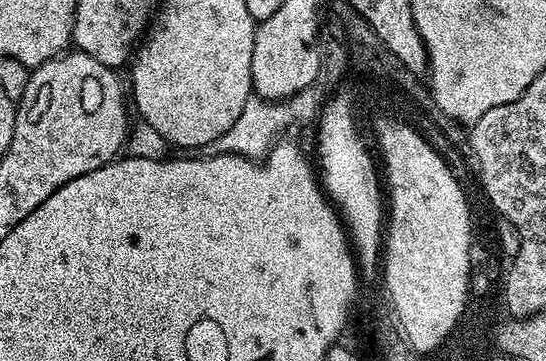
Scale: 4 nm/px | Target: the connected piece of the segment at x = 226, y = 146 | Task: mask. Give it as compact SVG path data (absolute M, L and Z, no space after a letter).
M307 89L285 101L271 101L251 97L244 105L244 109L240 109L240 117L236 117L236 121L232 121L232 129L228 129L228 133L216 137L216 141L208 144L204 149L205 154L242 155L246 159L255 161L265 160L271 149L274 148L274 144L285 136L282 134L293 123L300 122L309 111L315 110L314 112L317 112L323 106L323 96L318 96L316 92L317 90Z

